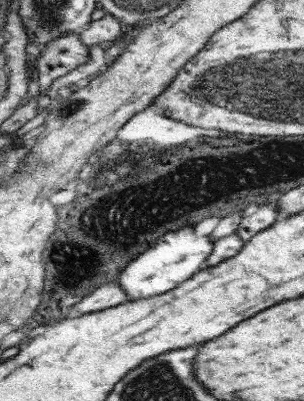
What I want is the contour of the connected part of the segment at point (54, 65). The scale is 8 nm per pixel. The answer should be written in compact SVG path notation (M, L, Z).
M71 31L49 41L41 57L36 59L37 83L41 95L47 96L55 80L63 78L65 74L87 63L89 55L91 55L90 49L85 46L85 43L81 43L79 31Z

